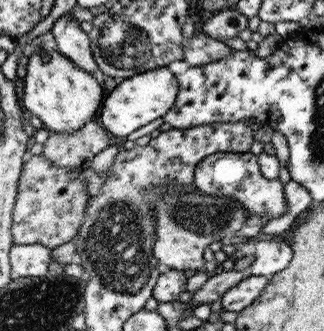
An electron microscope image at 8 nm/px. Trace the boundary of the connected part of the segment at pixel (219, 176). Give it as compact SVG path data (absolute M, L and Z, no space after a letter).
M214 153L210 157L205 157L197 167L195 167L195 179L193 188L209 193L209 195L223 195L239 203L249 217L257 217L261 225L271 223L271 219L281 217L287 213L287 202L285 202L284 185L279 178L268 180L261 174L258 164L258 155L251 153Z

